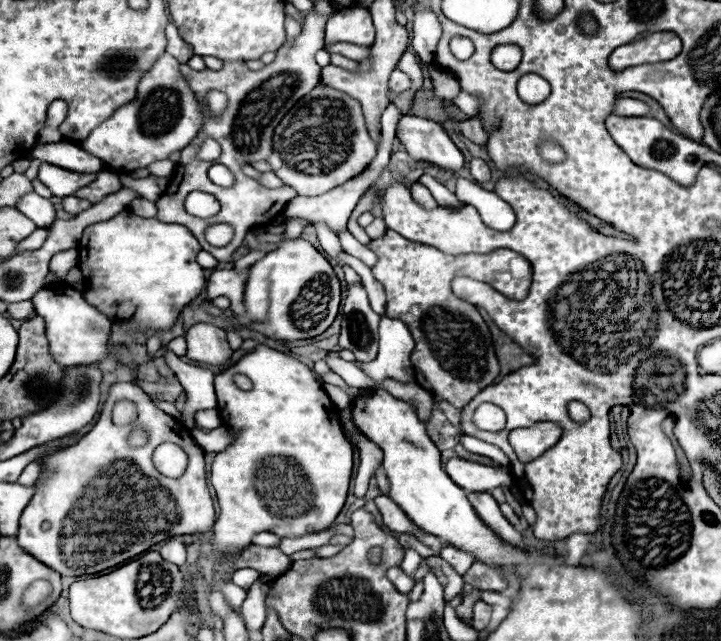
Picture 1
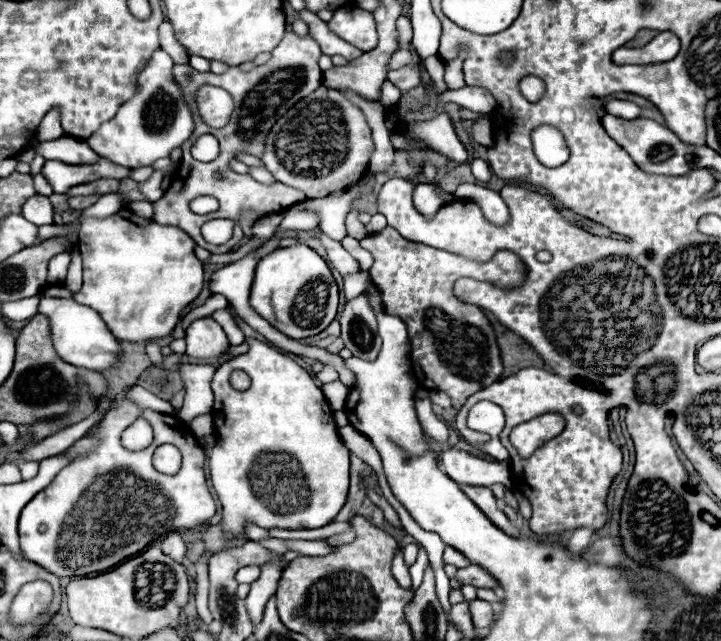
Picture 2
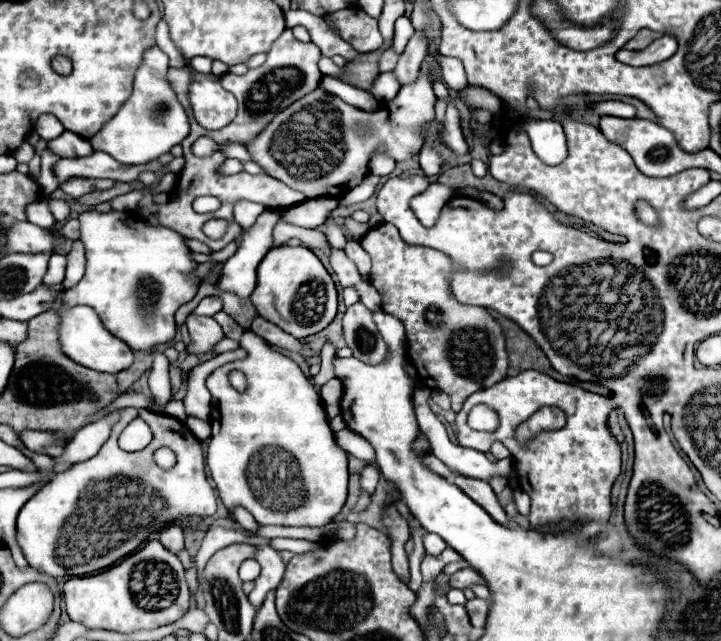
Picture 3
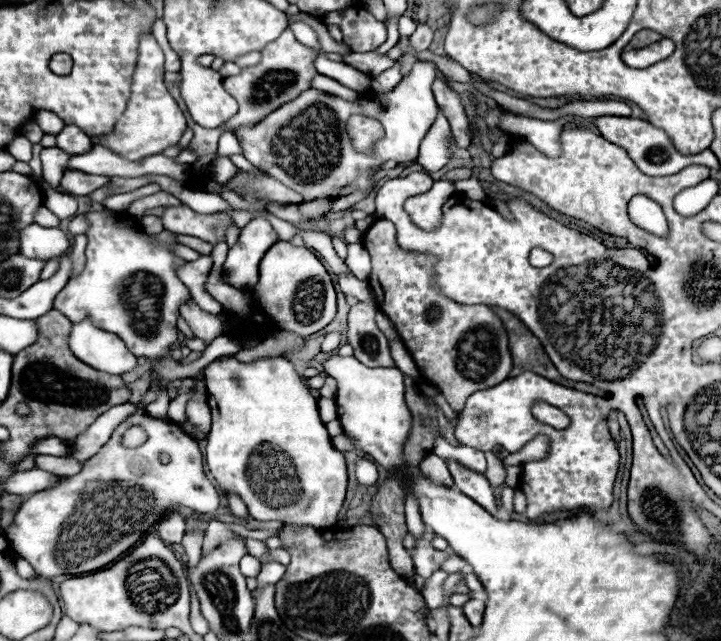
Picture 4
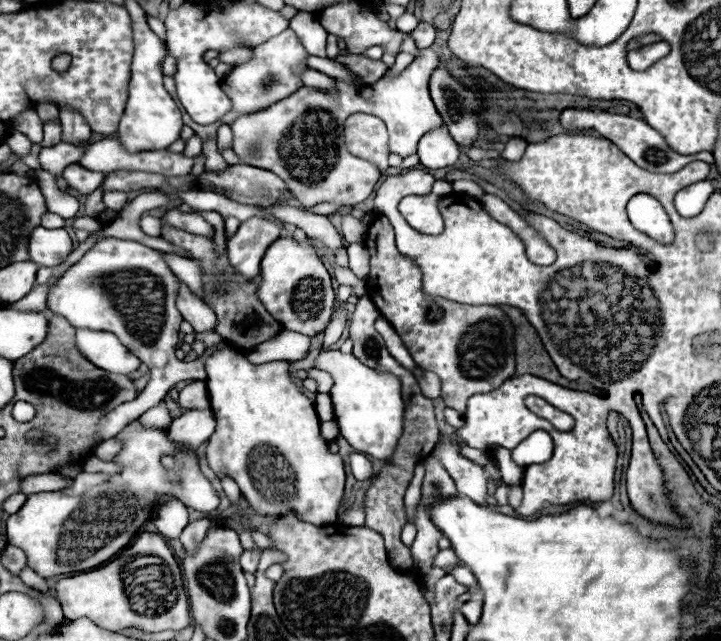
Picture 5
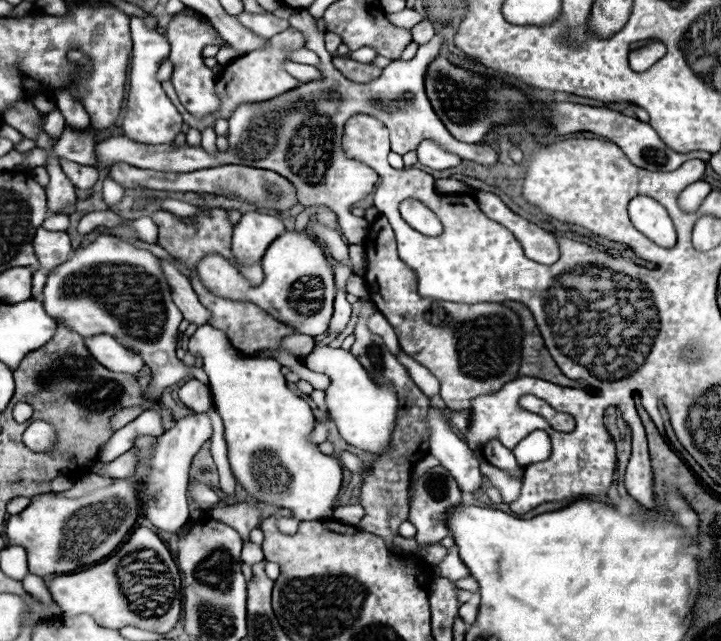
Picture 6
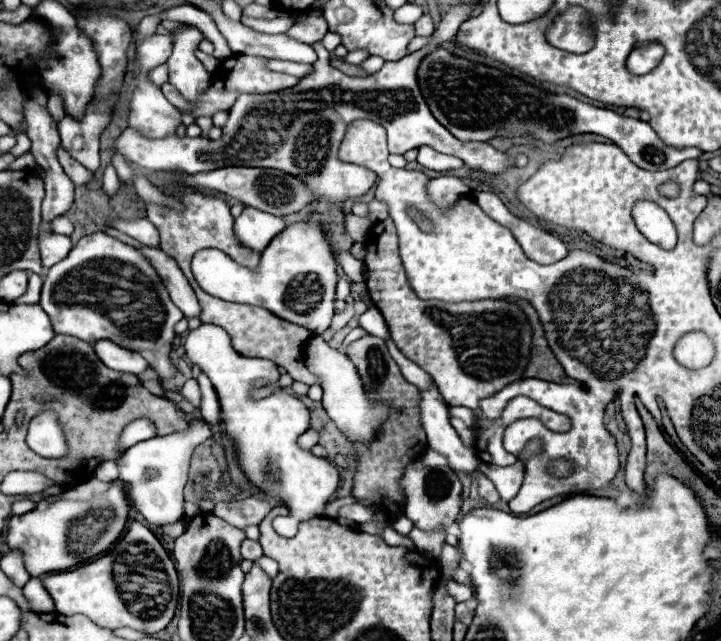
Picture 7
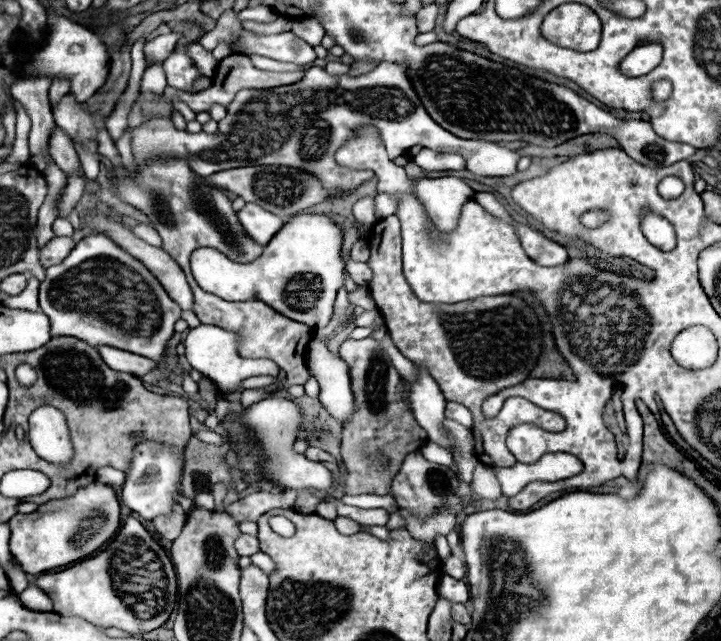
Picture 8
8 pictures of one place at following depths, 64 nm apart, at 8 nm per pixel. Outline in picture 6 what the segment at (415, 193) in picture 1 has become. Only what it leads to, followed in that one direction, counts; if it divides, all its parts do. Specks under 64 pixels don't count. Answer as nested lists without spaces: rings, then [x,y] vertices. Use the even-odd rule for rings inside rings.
[[[408,198],[400,202],[400,214],[402,218],[418,232],[438,236],[442,232],[442,224],[428,206],[424,206],[420,200]]]

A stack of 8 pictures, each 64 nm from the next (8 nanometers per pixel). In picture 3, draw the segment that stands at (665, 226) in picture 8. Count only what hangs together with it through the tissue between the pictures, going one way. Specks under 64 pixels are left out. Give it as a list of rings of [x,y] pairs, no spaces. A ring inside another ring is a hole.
[[[638,202],[636,210],[638,210],[638,216],[640,216],[642,222],[646,222],[646,224],[656,224],[658,222],[658,216],[656,216],[654,208],[650,208],[646,202]]]

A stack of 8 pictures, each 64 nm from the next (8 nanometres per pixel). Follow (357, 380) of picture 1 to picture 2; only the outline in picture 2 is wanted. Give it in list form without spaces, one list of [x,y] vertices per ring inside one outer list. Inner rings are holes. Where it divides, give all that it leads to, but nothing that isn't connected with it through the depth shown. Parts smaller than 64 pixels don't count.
[[[250,252],[250,254],[246,254],[242,260],[232,262],[232,264],[226,264],[222,270],[218,270],[218,272],[214,272],[214,274],[212,274],[212,278],[210,278],[210,292],[212,292],[212,294],[222,294],[222,296],[226,296],[226,298],[228,298],[228,302],[230,302],[230,306],[234,308],[234,312],[236,312],[242,320],[246,320],[246,324],[250,324],[256,332],[264,334],[270,342],[274,342],[276,346],[280,346],[280,348],[284,348],[284,350],[288,350],[288,352],[294,352],[294,354],[302,354],[302,356],[318,358],[318,360],[320,360],[320,362],[324,362],[324,364],[332,364],[332,366],[338,370],[340,380],[342,380],[346,386],[350,386],[350,388],[352,388],[352,386],[356,384],[356,382],[354,382],[356,374],[344,366],[344,360],[342,360],[338,354],[330,354],[330,352],[326,352],[326,350],[322,350],[322,348],[310,348],[310,346],[298,344],[296,340],[286,338],[284,334],[280,334],[278,330],[274,330],[274,328],[272,328],[272,326],[264,320],[264,318],[260,318],[258,314],[254,314],[254,310],[250,310],[250,306],[248,306],[248,298],[250,298],[250,286],[252,286],[252,278],[254,278],[256,262],[258,262],[256,252]]]

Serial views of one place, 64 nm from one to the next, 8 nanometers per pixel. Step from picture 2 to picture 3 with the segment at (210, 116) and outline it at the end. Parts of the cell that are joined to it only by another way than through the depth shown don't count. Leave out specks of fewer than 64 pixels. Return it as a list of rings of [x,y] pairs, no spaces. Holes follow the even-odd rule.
[[[198,74],[196,82],[190,84],[188,90],[190,104],[194,110],[194,118],[200,126],[208,130],[224,128],[236,114],[236,98],[222,90],[218,82],[210,78],[210,74]]]

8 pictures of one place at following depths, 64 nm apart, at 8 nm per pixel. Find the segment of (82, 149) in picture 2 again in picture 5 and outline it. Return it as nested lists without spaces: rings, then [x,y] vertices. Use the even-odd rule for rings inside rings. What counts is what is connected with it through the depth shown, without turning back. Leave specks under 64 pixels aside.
[[[62,110],[60,112],[60,122],[62,122],[62,140],[64,142],[74,144],[74,146],[88,144],[92,132],[90,132],[90,128],[86,128],[80,114],[74,114],[70,110]]]

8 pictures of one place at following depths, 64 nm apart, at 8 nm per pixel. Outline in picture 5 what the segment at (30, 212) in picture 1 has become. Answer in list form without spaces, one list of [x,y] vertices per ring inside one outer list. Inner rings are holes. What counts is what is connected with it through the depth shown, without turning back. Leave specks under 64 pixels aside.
[[[46,212],[46,214],[42,214],[40,224],[42,224],[44,228],[62,228],[62,226],[64,226],[64,218],[60,218],[58,214]]]

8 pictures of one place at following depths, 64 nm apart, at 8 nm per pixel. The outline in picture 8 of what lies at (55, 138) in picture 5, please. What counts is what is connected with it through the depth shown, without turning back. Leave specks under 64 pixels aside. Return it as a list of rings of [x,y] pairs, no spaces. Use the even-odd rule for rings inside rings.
[[[58,80],[58,82],[52,82],[50,86],[50,104],[56,106],[60,102],[60,98],[64,98],[68,94],[68,82],[66,80]]]

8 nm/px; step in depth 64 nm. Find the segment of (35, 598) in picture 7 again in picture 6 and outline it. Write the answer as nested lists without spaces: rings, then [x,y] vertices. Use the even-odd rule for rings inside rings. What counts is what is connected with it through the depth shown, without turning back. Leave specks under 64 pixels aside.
[[[26,574],[26,578],[22,580],[22,584],[24,584],[24,588],[26,588],[26,592],[28,594],[32,594],[38,602],[44,602],[44,604],[48,604],[48,602],[52,602],[52,596],[50,596],[50,592],[48,592],[48,586],[44,584],[44,580],[42,578],[38,578],[38,576],[34,576],[34,574]]]

